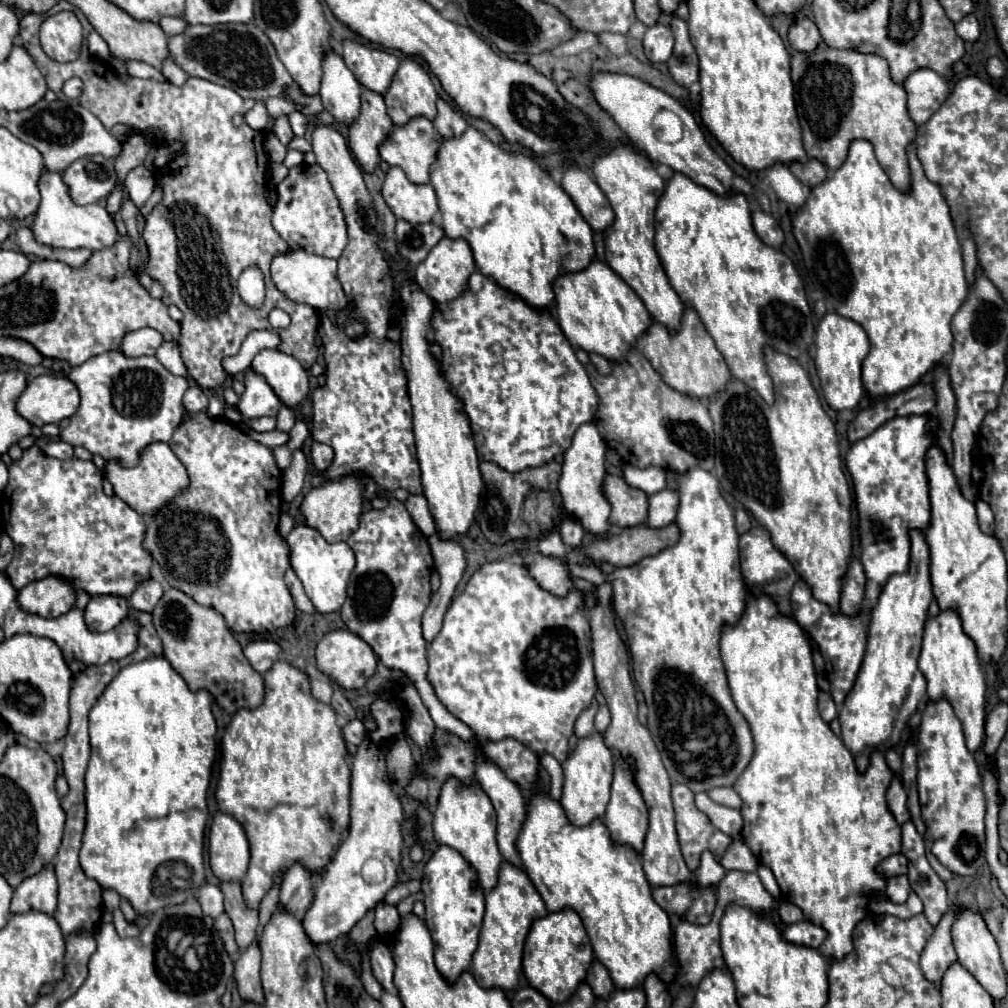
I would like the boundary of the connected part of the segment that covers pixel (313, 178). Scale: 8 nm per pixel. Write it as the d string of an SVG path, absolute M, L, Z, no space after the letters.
M305 163L299 167L293 167L289 171L289 177L277 185L277 203L273 207L273 227L275 231L289 243L291 249L303 249L307 253L315 253L327 259L339 259L339 255L343 253L345 245L347 245L347 223L345 223L345 215L341 211L339 199L325 175L325 171L321 171L321 167L313 165L313 175L309 173L311 167L307 167Z

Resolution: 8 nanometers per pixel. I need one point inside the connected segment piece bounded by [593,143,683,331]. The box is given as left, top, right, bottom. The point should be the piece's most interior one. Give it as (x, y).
(628, 178)

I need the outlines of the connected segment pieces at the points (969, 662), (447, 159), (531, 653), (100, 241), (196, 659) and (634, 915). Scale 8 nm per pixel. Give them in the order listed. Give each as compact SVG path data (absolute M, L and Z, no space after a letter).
M955 609L939 611L935 617L929 617L923 633L923 647L919 657L919 669L927 679L929 699L949 699L959 717L967 749L975 751L985 739L985 673L981 659L977 657L977 647L973 639L963 631L961 617Z
M471 125L459 137L441 139L429 177L437 193L445 235L451 239L465 239L471 245L477 269L501 283L501 287L517 291L517 295L527 303L533 303L533 307L553 305L553 287L549 287L549 283L553 283L553 275L557 275L557 263L561 263L561 259L565 259L565 271L581 271L581 267L595 257L593 229L581 217L561 185L557 185L531 155L505 151L485 139L485 135Z
M509 561L485 563L471 575L469 583L465 585L465 591L451 601L451 605L449 605L449 609L445 613L445 619L443 619L443 629L429 643L427 657L429 657L429 681L433 683L437 697L441 699L441 703L453 715L457 715L463 723L467 723L477 733L479 739L483 739L483 741L501 741L501 739L509 737L509 739L515 739L515 741L523 743L525 747L529 747L537 755L551 753L561 763L565 761L567 751L569 751L569 737L573 735L575 719L579 717L579 713L583 709L587 709L591 705L591 699L595 697L595 691L597 691L597 683L595 683L595 675L593 675L591 631L589 631L587 615L585 615L583 595L579 591L573 591L573 595L567 595L565 599L557 599L555 595L549 595L547 591L541 591L541 587L537 587L537 583L533 583L533 579L529 579L529 575L525 575L523 567L519 567L515 563L509 563Z
M43 169L39 177L39 193L41 193L41 203L35 211L33 219L33 237L41 245L49 247L59 247L59 249L91 249L99 251L105 247L111 247L117 239L117 227L113 217L105 211L101 203L93 205L75 205L73 199L67 193L55 195L55 191L67 191L67 185L61 181L61 173Z
M169 587L151 615L163 643L163 655L167 657L169 653L169 663L189 683L189 687L193 687L193 691L205 687L229 713L241 707L257 707L257 703L261 703L265 691L263 679L245 659L241 645L227 629L221 613L213 607L203 607L183 591Z
M533 791L527 801L527 817L517 835L515 847L529 879L541 893L547 911L571 907L581 915L593 951L597 959L601 959L601 963L609 967L611 979L613 983L617 983L617 987L633 987L633 983L643 983L649 971L661 971L661 975L665 975L669 983L675 979L677 965L671 951L669 917L651 897L651 887L645 879L639 853L629 845L615 843L601 819L593 819L585 827L575 827L567 821L567 815L557 799L543 791Z

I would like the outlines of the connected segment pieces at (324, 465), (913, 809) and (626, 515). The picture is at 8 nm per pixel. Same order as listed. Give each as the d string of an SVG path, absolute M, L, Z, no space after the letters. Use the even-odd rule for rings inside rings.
M313 443L311 447L311 461L317 471L327 471L333 461L333 449L325 443Z
M909 743L905 747L905 751L903 751L903 771L901 771L901 779L903 779L903 787L907 791L907 809L911 813L911 821L915 823L917 831L923 835L925 833L925 823L921 821L915 775L917 775L917 747L915 747L915 743Z
M605 475L603 495L611 505L609 523L617 527L635 527L645 521L647 495L635 487L629 487L619 475Z

